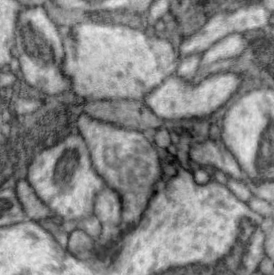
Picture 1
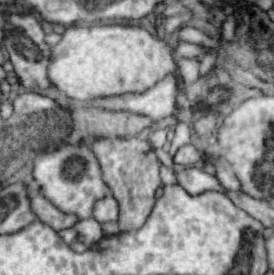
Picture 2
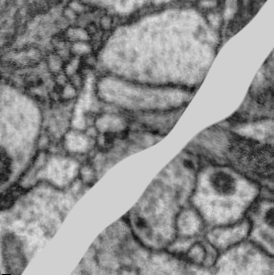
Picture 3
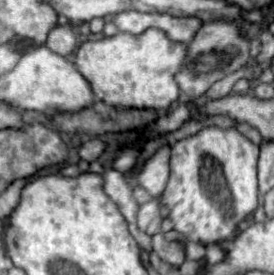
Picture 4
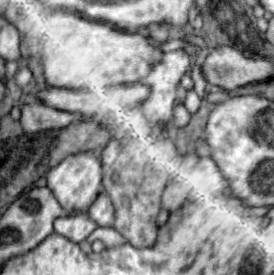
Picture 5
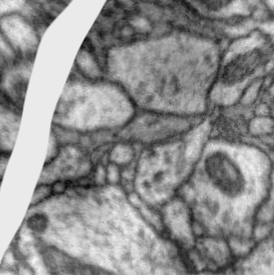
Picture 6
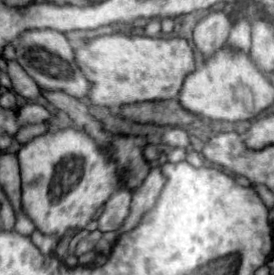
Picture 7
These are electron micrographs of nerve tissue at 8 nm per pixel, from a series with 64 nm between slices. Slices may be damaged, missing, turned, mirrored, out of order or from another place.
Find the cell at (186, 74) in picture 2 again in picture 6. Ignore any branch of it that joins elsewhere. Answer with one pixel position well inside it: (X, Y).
(87, 64)

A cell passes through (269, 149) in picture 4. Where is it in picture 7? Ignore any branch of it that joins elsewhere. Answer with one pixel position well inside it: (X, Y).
(7, 173)

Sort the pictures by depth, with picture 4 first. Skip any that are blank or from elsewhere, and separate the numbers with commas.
4, 7, 6, 1, 2, 3, 5

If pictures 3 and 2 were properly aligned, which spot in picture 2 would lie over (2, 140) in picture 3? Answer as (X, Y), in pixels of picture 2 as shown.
(255, 159)

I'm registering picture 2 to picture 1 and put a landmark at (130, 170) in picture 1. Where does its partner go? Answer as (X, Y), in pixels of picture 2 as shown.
(135, 179)

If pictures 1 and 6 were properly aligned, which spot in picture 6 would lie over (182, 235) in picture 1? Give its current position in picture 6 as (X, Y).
(119, 249)

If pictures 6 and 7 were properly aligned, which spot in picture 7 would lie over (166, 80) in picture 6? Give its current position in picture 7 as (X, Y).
(138, 71)

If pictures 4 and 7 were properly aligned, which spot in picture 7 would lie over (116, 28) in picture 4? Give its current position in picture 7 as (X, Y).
(147, 32)

